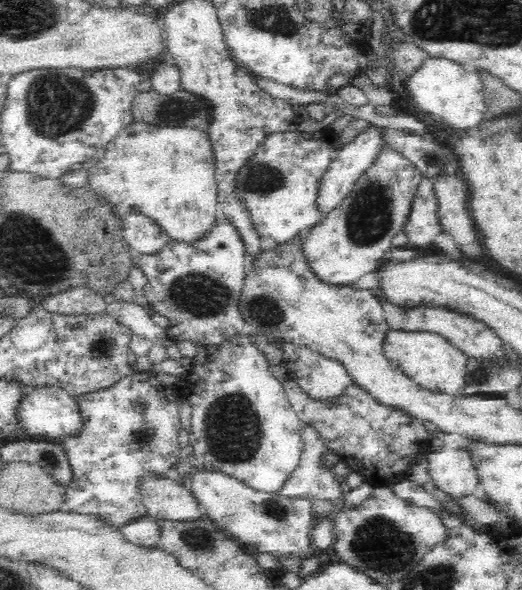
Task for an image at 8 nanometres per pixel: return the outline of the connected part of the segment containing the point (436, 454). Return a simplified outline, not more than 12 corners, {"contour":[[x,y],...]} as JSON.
{"contour":[[465,450],[430,451],[433,489],[452,500],[479,494]]}

